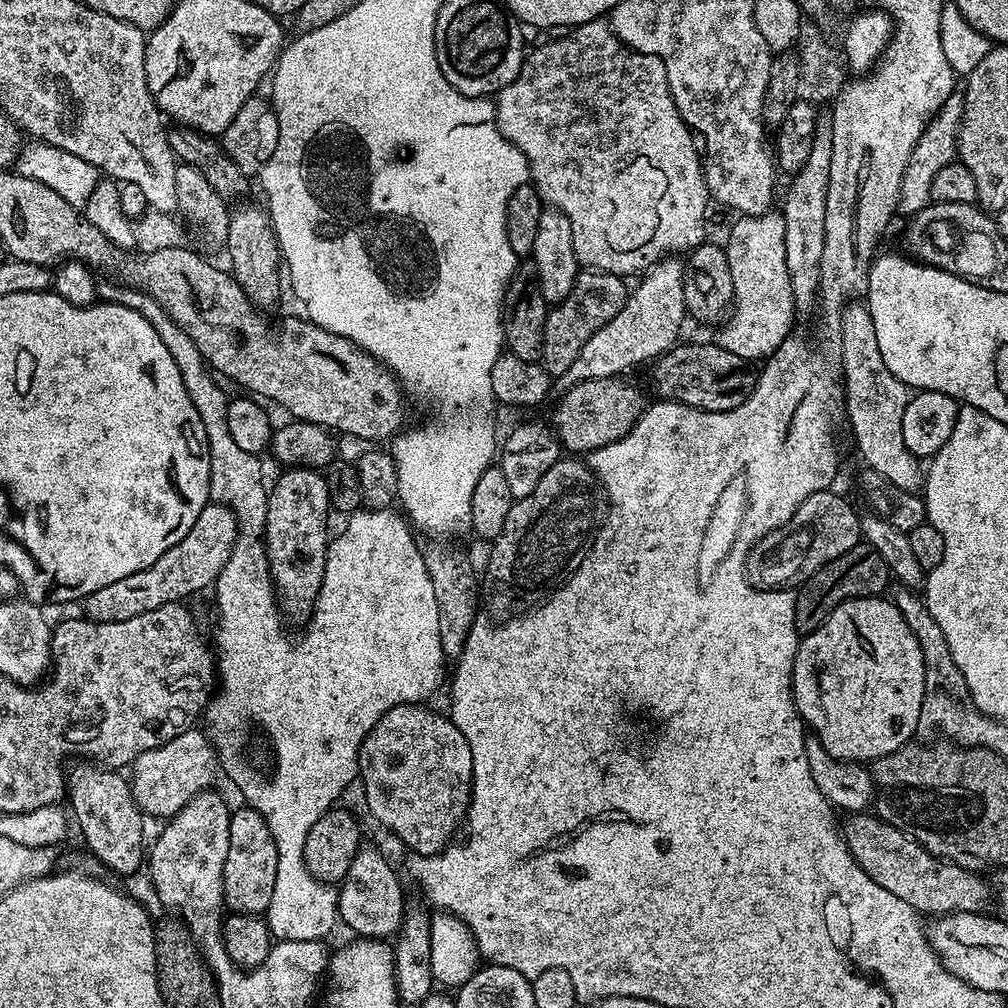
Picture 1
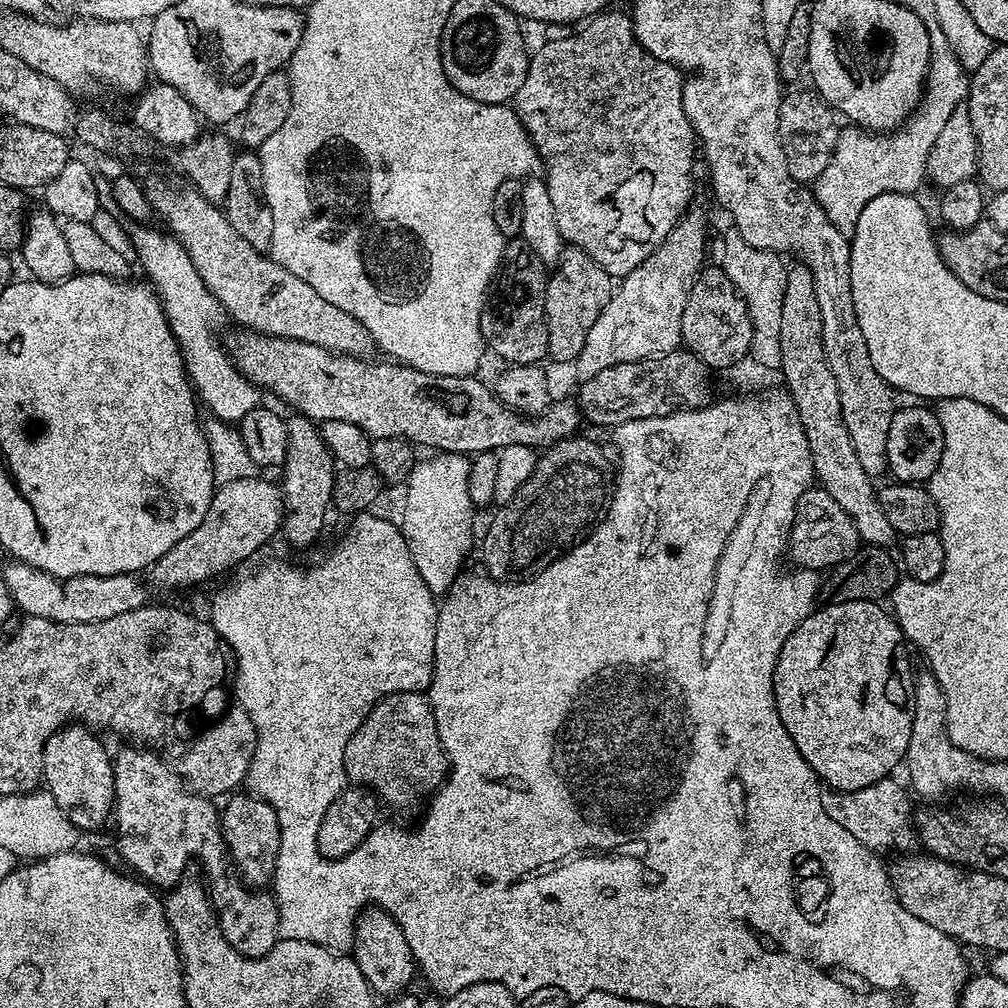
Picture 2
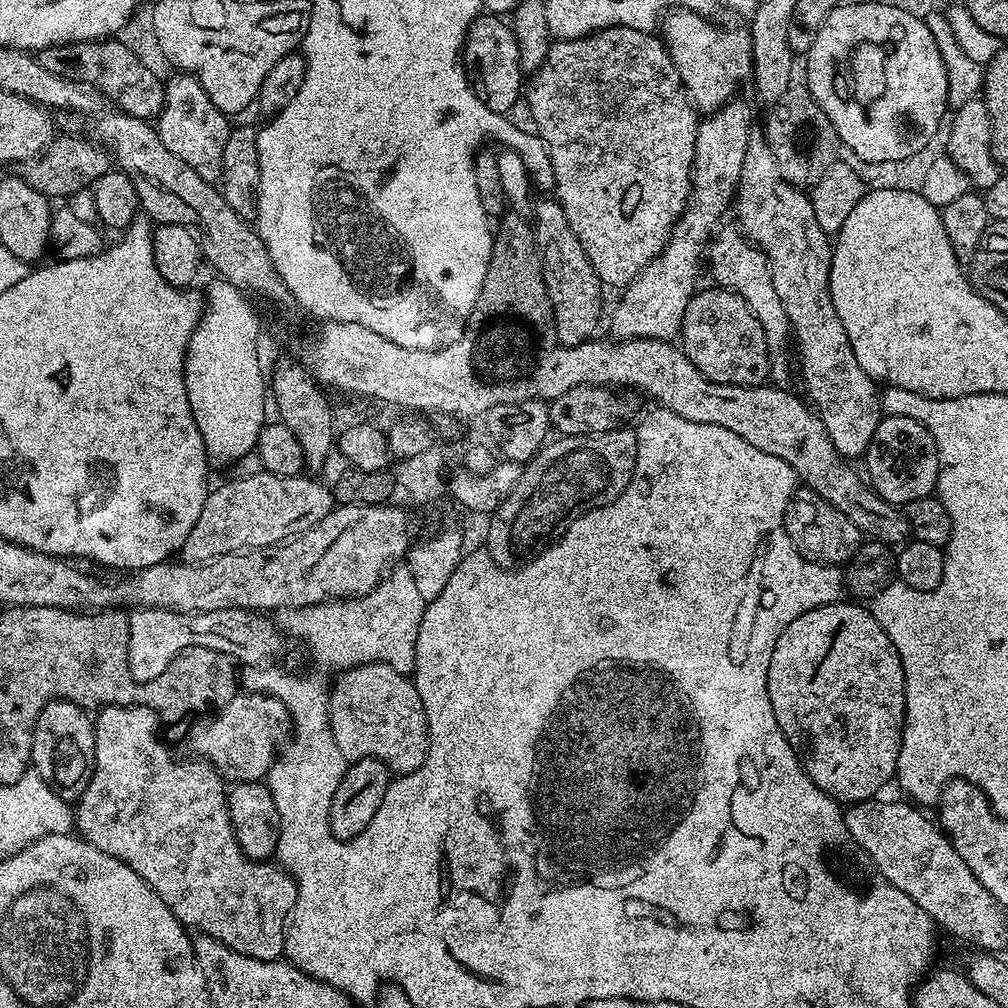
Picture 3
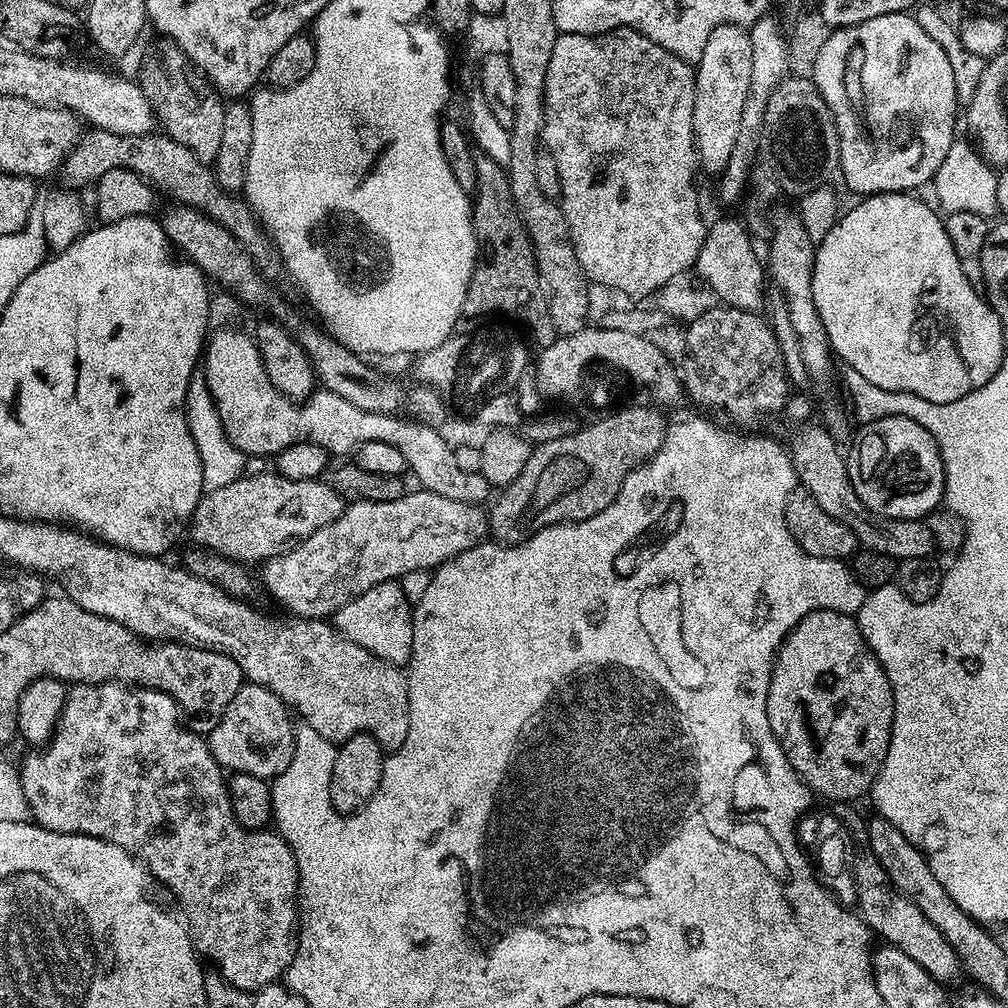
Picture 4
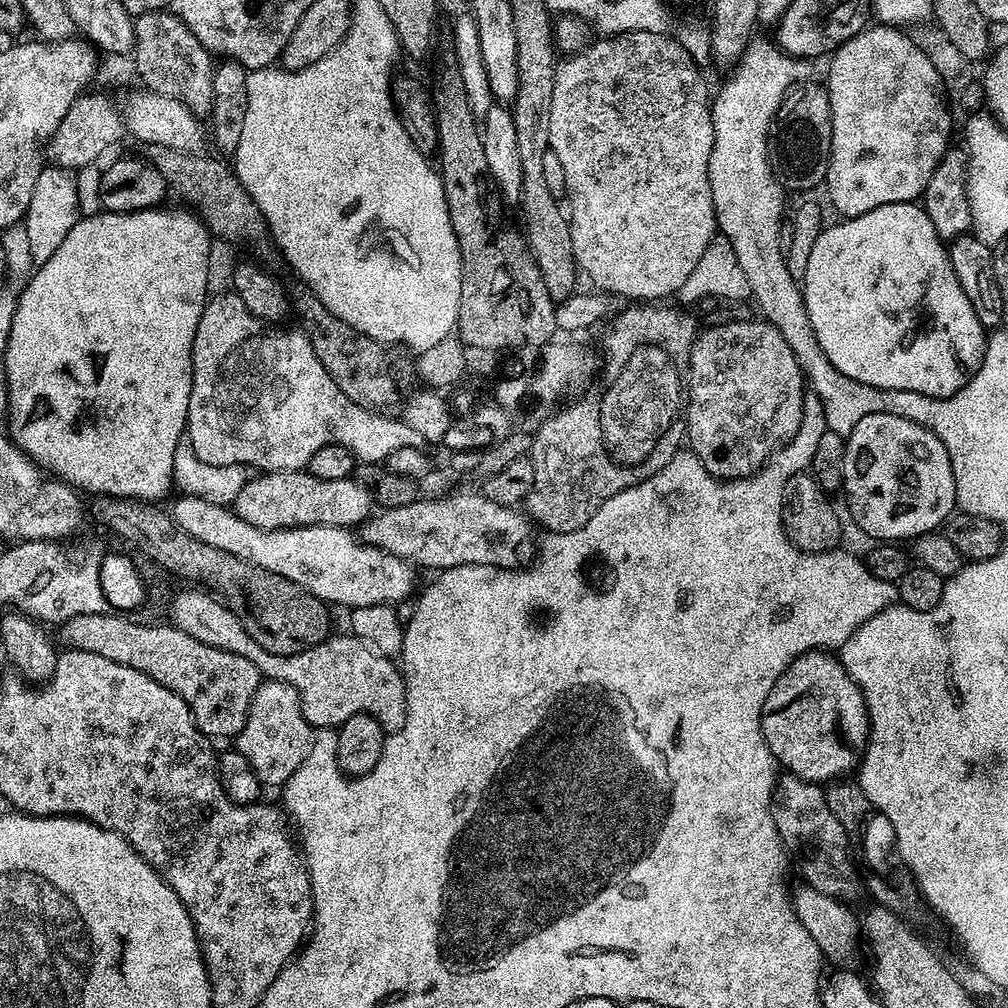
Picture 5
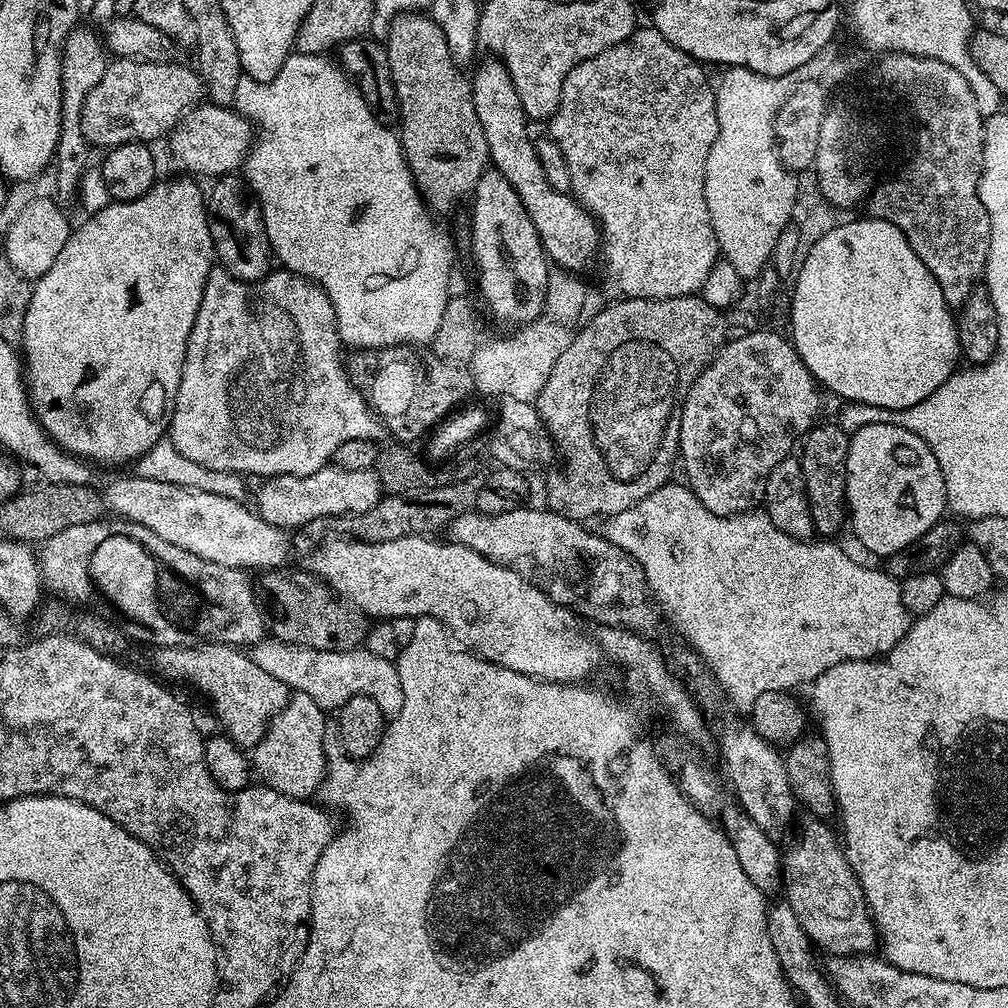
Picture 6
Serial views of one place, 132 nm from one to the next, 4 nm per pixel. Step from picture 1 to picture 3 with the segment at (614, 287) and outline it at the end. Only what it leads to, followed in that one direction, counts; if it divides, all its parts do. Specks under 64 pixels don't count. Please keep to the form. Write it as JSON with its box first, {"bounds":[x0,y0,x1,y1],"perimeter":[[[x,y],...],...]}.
{"bounds":[530,199,602,348],"perimeter":[[[555,199],[540,200],[531,205],[530,223],[536,234],[536,246],[540,249],[540,265],[544,271],[546,290],[556,319],[556,339],[563,347],[573,348],[585,344],[597,335],[596,327],[600,324],[600,291],[602,285],[596,277],[582,242],[570,230],[566,214]]]}

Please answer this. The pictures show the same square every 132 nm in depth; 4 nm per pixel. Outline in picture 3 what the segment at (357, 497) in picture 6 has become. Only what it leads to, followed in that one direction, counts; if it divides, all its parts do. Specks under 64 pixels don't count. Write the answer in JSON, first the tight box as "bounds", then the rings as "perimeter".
{"bounds":[182,470,334,562],"perimeter":[[[256,470],[253,476],[244,476],[241,480],[228,480],[209,491],[206,502],[202,506],[202,514],[198,514],[198,522],[194,522],[194,530],[186,538],[182,556],[188,562],[207,562],[218,559],[220,555],[244,553],[287,541],[297,533],[310,531],[318,527],[334,509],[334,492],[331,487],[311,480],[308,474],[299,476],[275,476],[263,470]]]}

